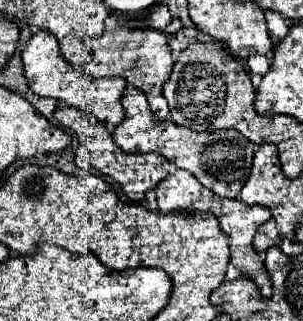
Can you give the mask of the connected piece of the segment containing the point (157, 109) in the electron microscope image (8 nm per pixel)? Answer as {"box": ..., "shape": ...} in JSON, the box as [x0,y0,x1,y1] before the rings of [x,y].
{"box":[80,27,174,119],"shape":[[[114,27],[114,29],[106,29],[102,33],[102,37],[98,37],[92,43],[92,51],[90,51],[90,55],[86,57],[86,63],[80,69],[94,75],[94,77],[122,75],[128,81],[128,85],[140,89],[148,97],[150,109],[156,117],[168,119],[170,111],[168,111],[168,103],[164,99],[163,87],[170,77],[172,65],[174,65],[174,61],[172,61],[172,55],[170,55],[166,33],[156,31],[156,29]]]}

